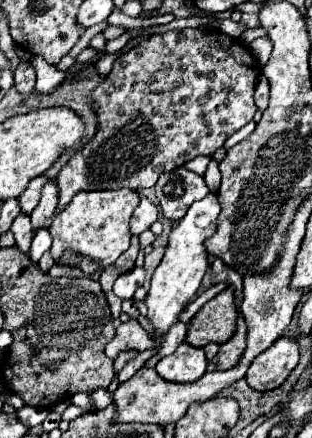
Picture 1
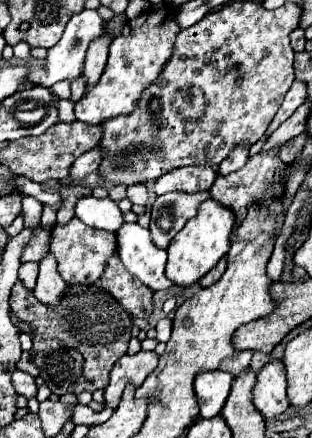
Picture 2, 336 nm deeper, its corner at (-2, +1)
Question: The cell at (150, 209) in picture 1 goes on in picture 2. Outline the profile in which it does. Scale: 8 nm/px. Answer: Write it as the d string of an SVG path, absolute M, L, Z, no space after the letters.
M144 183L140 185L130 185L128 187L128 199L132 201L132 205L146 205L148 203L148 189Z

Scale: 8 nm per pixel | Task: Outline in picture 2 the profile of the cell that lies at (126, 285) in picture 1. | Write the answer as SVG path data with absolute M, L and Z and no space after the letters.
M124 223L116 231L116 237L118 257L134 277L138 277L152 291L172 287L164 275L166 251L154 245L148 229L142 229L138 223Z

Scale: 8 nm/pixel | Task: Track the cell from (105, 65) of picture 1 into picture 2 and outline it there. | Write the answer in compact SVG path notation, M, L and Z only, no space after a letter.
M164 5L158 11L148 9L148 13L130 19L124 25L122 33L110 45L104 77L100 77L100 83L96 85L96 89L92 89L92 93L76 103L76 119L98 125L104 119L130 113L144 85L152 83L158 77L164 61L168 61L168 57L172 55L172 45L178 31L180 27L176 23L176 7L172 5Z

